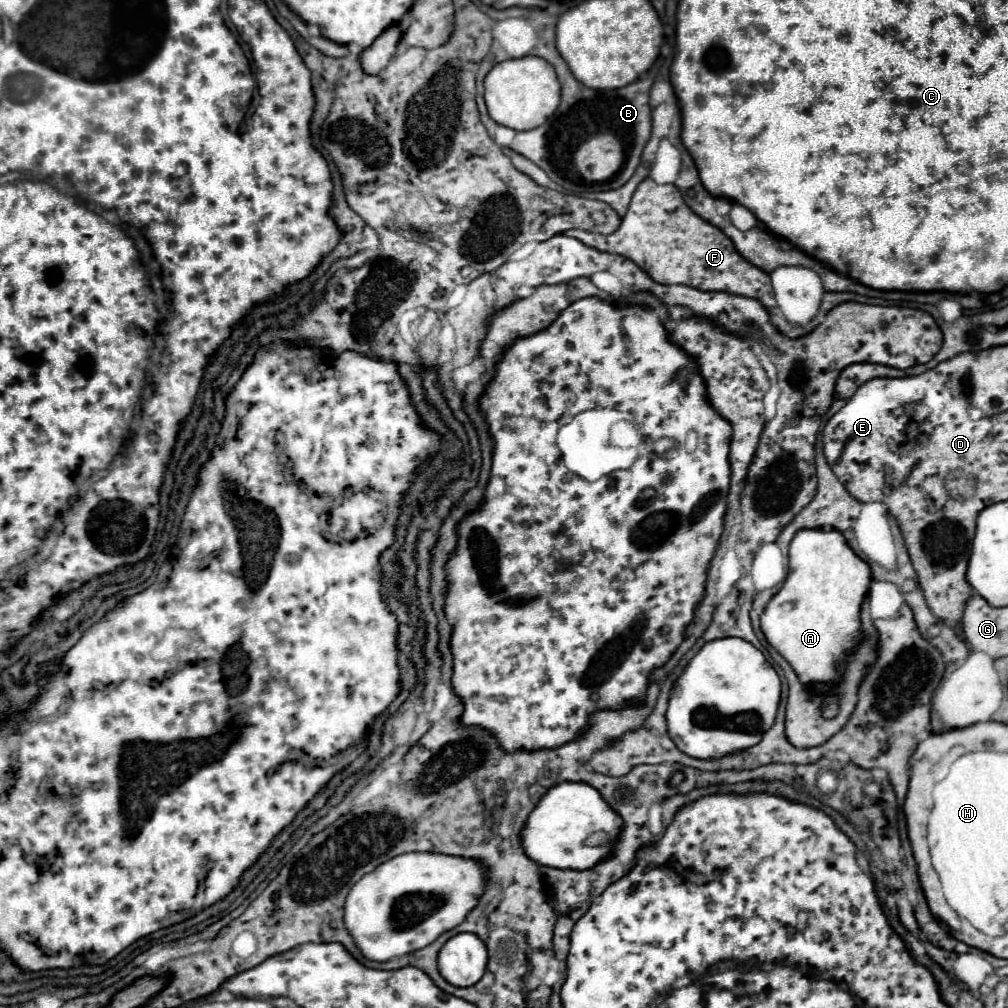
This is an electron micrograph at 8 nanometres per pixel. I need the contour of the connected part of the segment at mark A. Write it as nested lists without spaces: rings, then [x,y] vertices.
[[[799,530],[789,546],[789,574],[781,590],[767,602],[761,614],[761,630],[767,642],[791,664],[805,686],[839,686],[845,674],[845,660],[863,640],[861,604],[871,584],[871,568],[863,562],[837,530]]]

